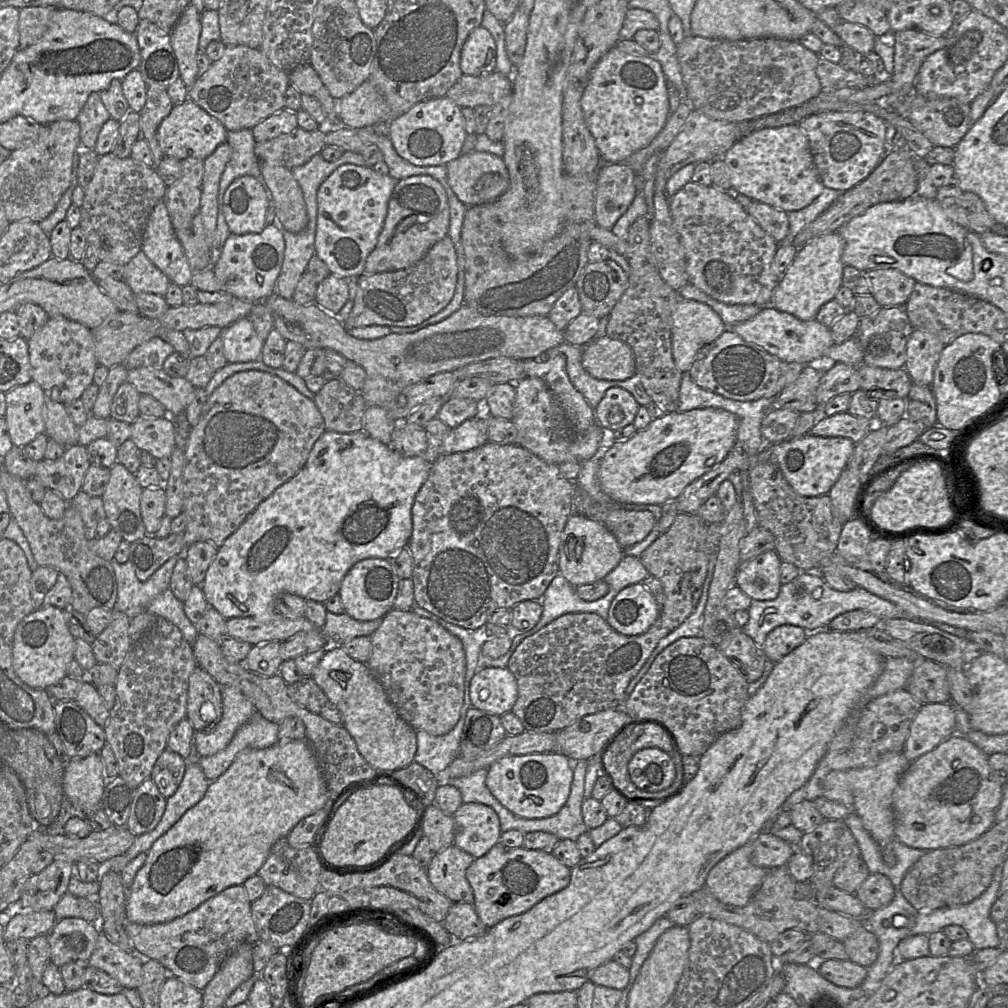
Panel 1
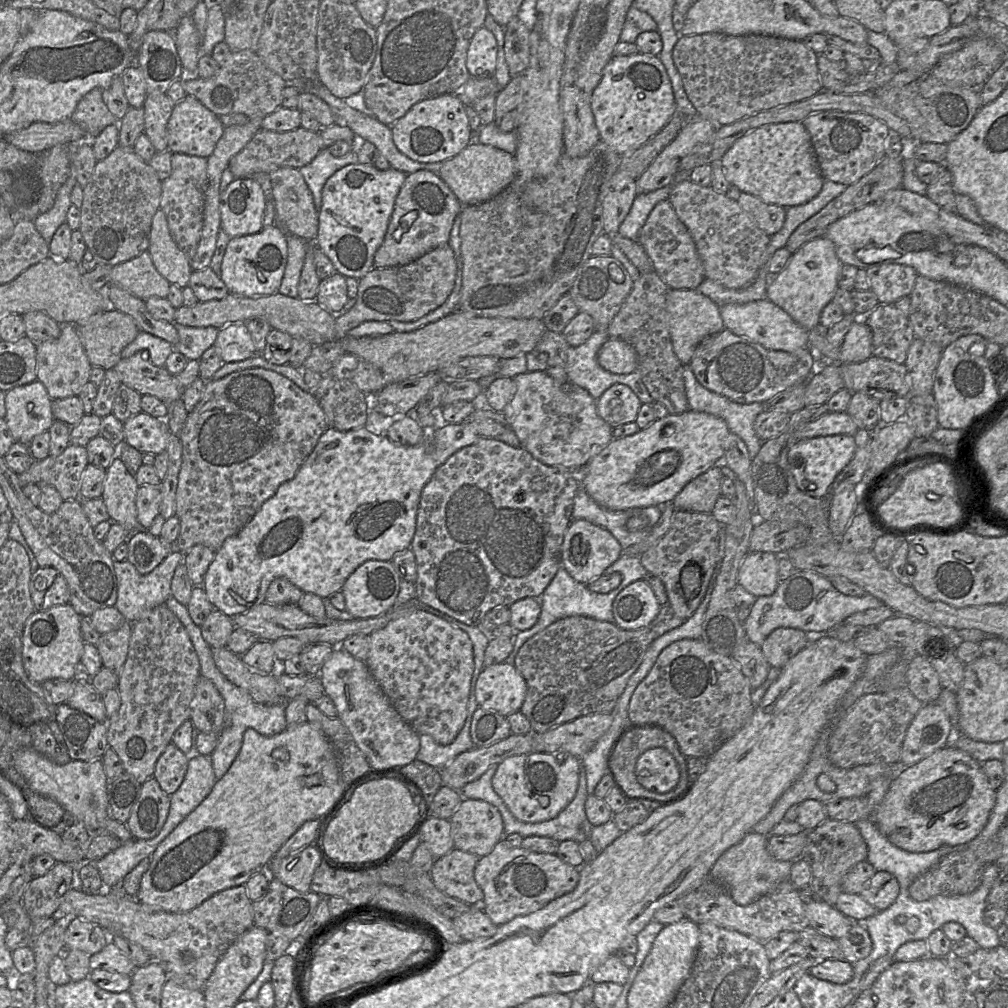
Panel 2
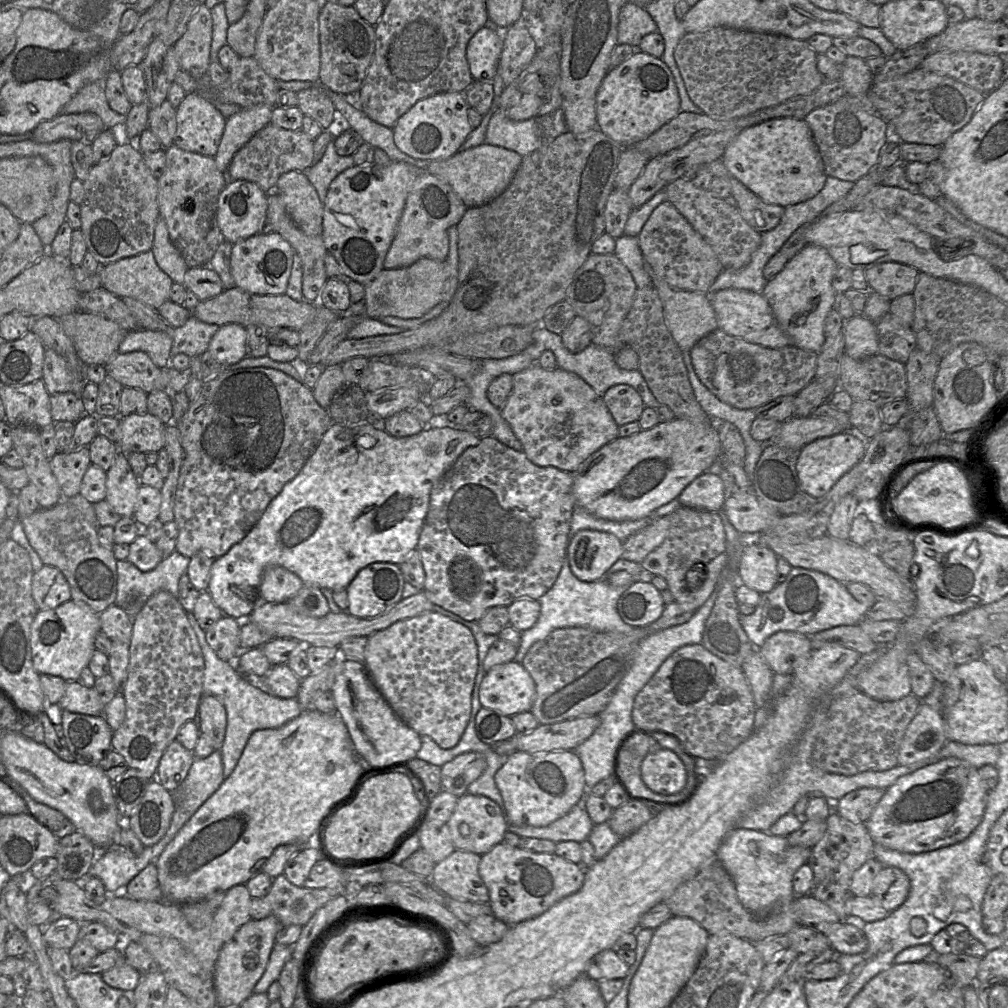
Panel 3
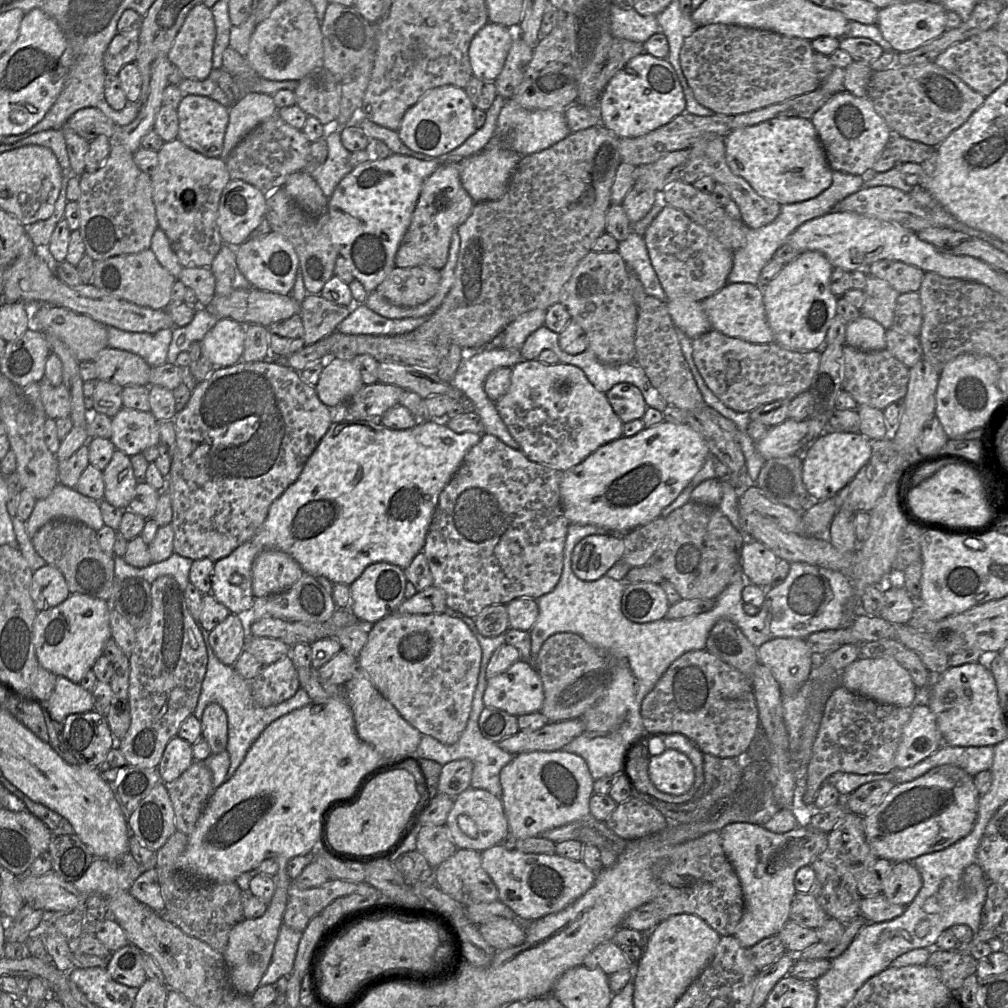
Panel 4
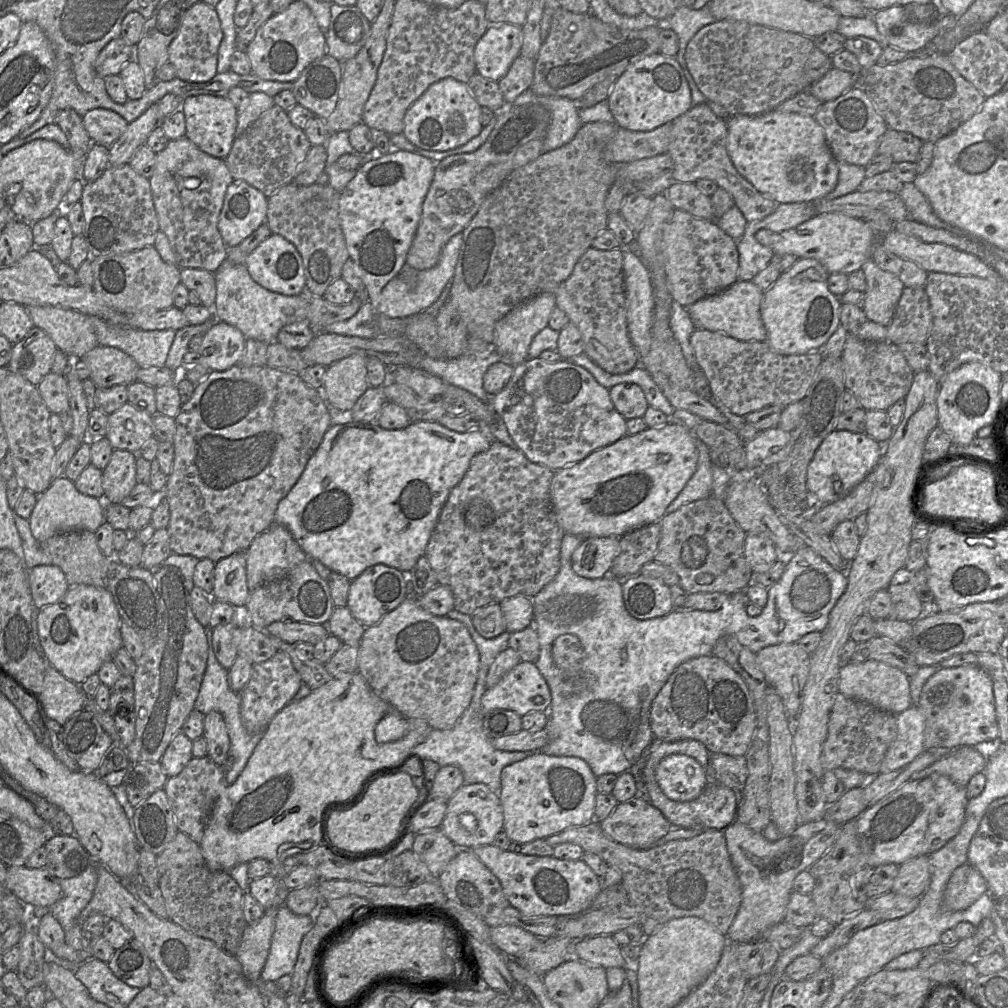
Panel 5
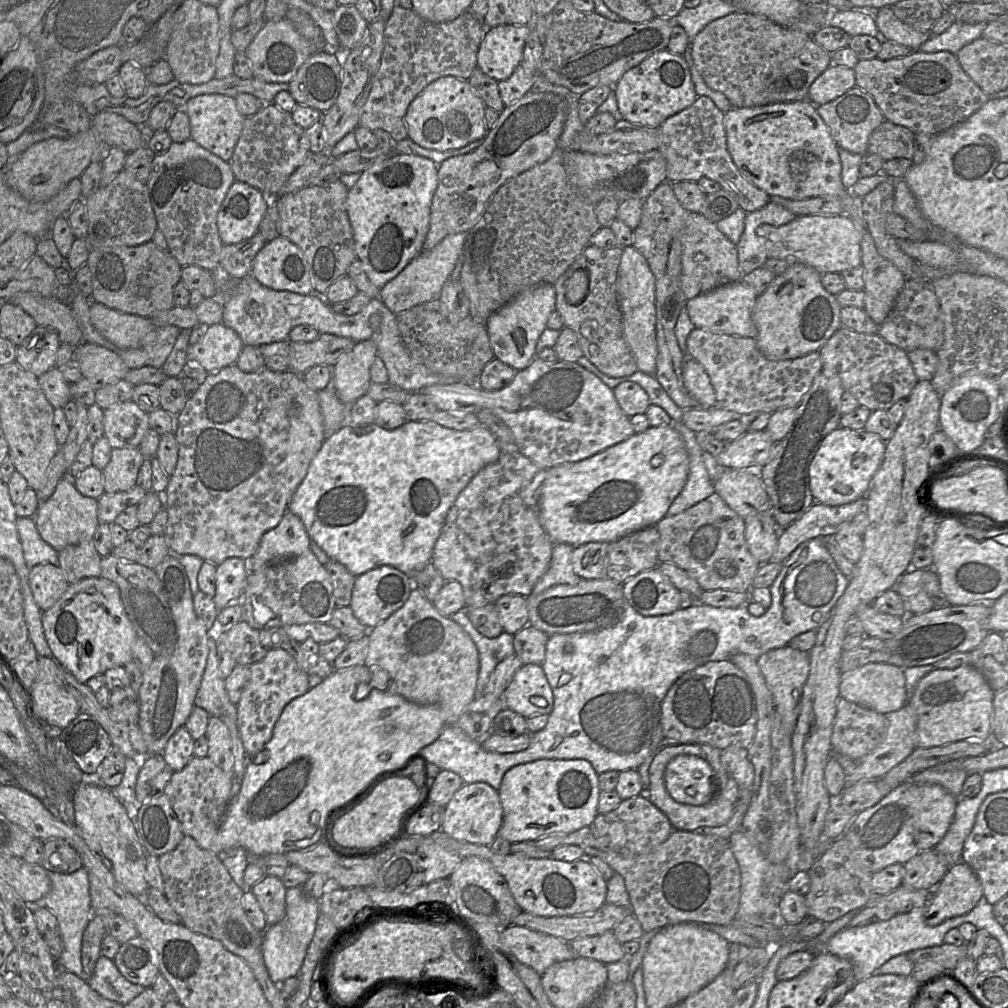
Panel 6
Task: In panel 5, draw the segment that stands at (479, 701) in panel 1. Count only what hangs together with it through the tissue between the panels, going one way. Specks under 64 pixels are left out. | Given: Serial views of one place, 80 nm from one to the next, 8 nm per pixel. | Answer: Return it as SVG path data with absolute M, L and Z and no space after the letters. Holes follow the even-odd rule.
M520 661L495 686L484 692L482 716L495 709L510 710L520 717L530 712L548 713L551 700L548 684L535 664ZM536 696L543 698L541 704L534 703Z

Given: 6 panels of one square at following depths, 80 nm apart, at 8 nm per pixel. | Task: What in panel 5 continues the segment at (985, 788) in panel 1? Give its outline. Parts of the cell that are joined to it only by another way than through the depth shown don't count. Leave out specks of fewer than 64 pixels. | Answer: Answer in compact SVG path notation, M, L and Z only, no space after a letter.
M938 773L920 780L907 781L886 798L870 805L855 819L857 838L867 862L873 868L883 864L901 865L938 851L958 834L965 819L968 800L966 787L960 787L947 776Z

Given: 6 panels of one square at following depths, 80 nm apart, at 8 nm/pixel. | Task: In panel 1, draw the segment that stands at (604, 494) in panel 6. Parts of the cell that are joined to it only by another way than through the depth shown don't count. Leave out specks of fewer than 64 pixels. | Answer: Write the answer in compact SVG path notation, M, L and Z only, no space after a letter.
M697 408L686 412L671 412L664 416L652 419L649 425L643 430L637 430L629 439L615 441L610 448L604 449L598 456L600 456L599 465L599 483L602 491L617 502L621 503L636 503L636 504L655 504L662 505L666 502L674 502L683 490L693 481L704 475L705 473L714 469L720 464L728 455L729 451L737 443L737 431L739 427L738 417L724 409L720 408Z

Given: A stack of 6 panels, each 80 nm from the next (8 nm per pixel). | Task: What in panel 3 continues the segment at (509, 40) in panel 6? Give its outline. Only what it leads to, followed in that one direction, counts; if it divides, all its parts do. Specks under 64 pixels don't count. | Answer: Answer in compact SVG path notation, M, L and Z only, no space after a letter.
M491 28L479 29L466 48L466 59L474 81L490 81L498 70L503 39Z

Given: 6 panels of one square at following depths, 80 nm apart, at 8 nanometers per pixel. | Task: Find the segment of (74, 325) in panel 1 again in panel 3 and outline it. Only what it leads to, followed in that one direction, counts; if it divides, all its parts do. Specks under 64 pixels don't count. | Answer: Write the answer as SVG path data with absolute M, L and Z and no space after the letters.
M46 348L41 380L50 395L66 392L80 395L84 384L87 382L85 366L81 368L81 371L74 370L61 355Z

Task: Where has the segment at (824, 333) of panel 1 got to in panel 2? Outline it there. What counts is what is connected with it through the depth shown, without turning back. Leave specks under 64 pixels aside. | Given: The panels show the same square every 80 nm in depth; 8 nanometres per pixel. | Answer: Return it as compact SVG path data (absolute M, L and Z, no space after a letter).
M768 299L743 304L725 304L719 309L726 329L767 349L794 352L798 349L809 348L809 331L796 323L787 312Z

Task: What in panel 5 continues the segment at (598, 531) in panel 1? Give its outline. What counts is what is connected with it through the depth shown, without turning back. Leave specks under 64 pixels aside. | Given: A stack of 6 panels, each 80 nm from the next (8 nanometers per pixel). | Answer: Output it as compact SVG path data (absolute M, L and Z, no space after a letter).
M615 536L583 537L572 554L574 572L585 578L601 578L608 575L619 551L619 538Z

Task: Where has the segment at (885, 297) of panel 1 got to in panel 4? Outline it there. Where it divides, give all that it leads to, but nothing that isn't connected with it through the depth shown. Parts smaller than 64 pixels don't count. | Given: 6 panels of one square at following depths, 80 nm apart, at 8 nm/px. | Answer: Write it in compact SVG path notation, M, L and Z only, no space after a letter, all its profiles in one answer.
M888 259L876 261L868 268L868 274L887 281L899 294L918 292L924 273L915 266Z

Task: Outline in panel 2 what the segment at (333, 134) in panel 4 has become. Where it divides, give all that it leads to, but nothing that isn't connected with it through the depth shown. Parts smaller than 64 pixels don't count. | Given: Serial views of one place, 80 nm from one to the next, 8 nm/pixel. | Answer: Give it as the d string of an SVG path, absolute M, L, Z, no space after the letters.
M323 148L317 156L302 168L296 168L304 177L312 192L314 205L319 212L322 205L322 191L326 181L339 169L349 164L358 164L358 154L355 149L344 156L333 156L328 148Z

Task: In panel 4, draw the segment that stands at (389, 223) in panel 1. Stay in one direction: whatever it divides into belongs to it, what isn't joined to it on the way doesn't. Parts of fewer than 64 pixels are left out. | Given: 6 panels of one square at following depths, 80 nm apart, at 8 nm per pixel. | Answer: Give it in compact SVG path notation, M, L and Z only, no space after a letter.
M458 162L441 164L423 183L410 225L396 253L395 266L443 268L448 259L453 232L470 216L475 204L461 183Z

